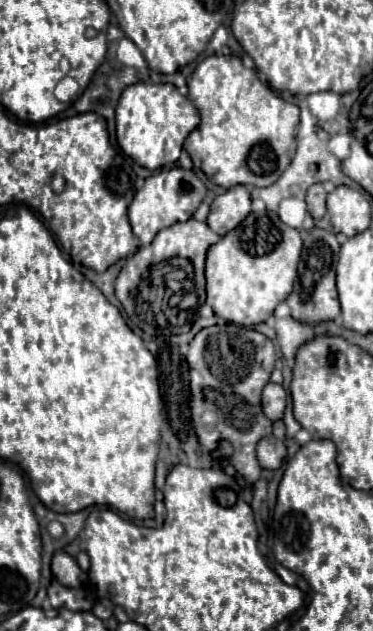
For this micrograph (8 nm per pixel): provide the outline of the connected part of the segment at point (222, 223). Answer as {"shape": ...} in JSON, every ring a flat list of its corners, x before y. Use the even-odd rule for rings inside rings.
{"shape":[[243,185,231,187,229,191,215,197,207,225,217,233,225,235,235,229,251,213,251,195]]}

